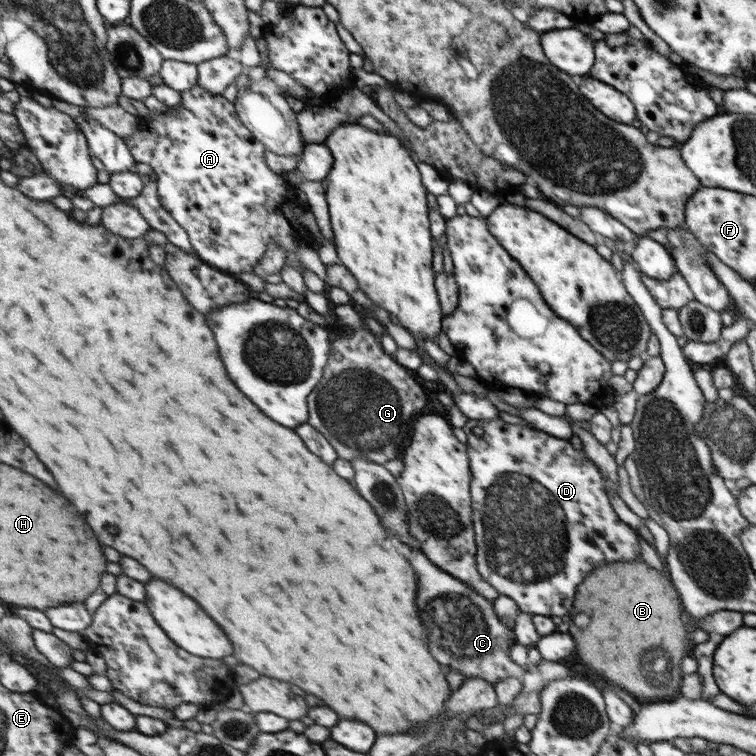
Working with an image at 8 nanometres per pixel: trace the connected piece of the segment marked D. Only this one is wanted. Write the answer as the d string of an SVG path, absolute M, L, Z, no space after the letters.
M501 418L483 421L468 419L463 431L467 437L466 452L470 456L472 472L469 490L478 544L477 570L500 596L512 598L520 612L550 618L564 616L570 612L570 600L576 600L578 584L594 568L604 562L643 561L639 536L615 513L609 490L604 485L606 479L583 448L576 450L569 440L554 438L534 427L510 424Z

